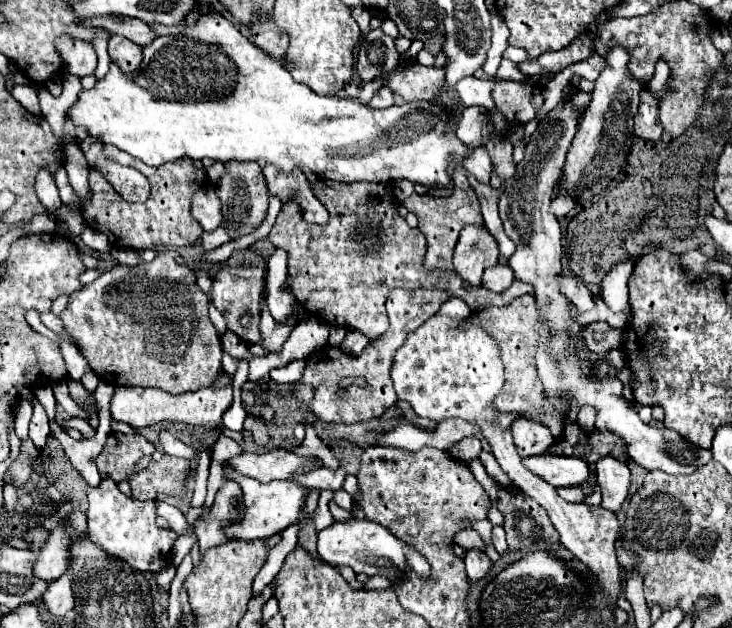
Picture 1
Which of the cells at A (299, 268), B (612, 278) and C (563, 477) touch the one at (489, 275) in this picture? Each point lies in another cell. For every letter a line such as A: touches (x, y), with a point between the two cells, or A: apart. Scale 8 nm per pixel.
A: touches (498, 292)
B: apart
C: apart

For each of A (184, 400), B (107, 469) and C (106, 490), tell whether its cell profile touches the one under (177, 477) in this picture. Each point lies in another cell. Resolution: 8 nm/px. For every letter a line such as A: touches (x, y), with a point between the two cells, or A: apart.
A: apart
B: touches (140, 470)
C: touches (142, 500)

